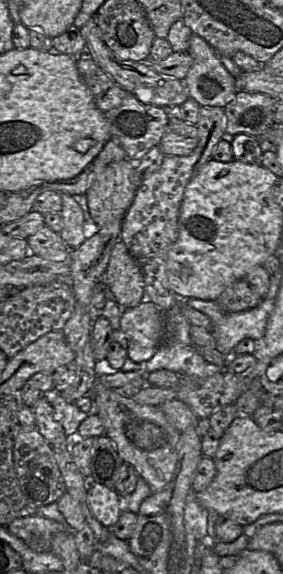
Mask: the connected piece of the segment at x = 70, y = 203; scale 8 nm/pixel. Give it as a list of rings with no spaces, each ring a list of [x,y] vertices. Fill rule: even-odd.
[[[60,194],[63,229],[59,234],[69,249],[78,248],[85,240],[84,215],[79,203],[72,195]]]

